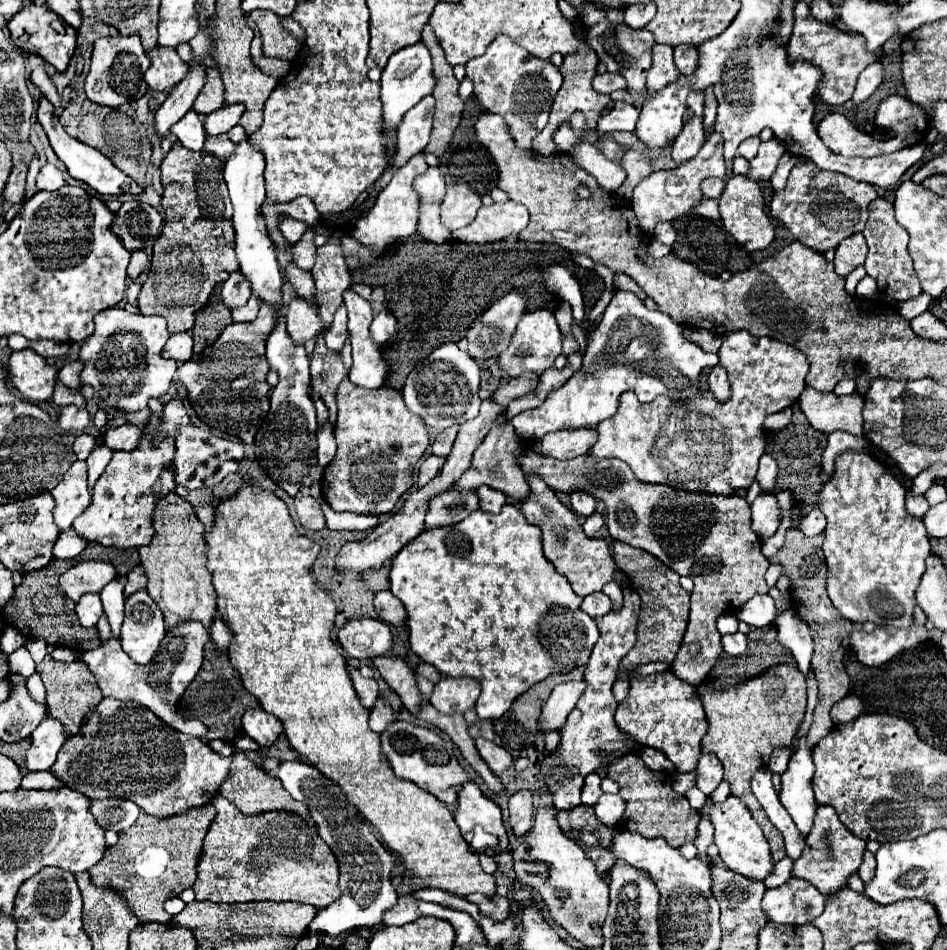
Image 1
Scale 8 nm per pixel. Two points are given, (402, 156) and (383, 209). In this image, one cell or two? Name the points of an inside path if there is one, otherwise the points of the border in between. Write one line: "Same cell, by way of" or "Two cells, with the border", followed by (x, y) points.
Two cells, with the border (376, 198), (387, 187), (397, 169), (404, 167), (411, 157), (423, 153)

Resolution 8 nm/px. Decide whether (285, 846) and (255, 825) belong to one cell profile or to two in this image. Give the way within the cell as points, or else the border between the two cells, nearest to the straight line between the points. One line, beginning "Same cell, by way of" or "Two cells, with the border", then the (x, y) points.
Same cell, by way of (274, 831)

